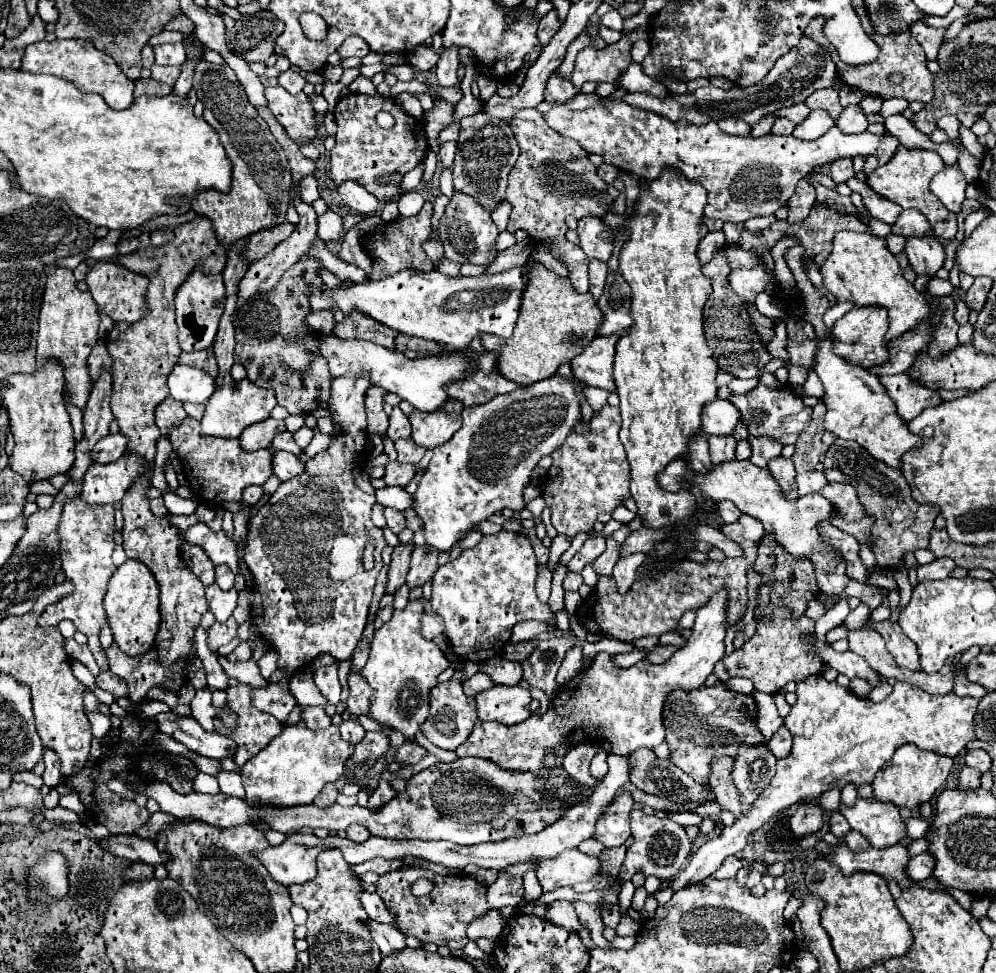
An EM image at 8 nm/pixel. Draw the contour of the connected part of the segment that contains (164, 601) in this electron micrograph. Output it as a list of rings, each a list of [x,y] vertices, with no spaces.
[[[141,478],[135,482],[135,486],[129,488],[129,492],[123,498],[123,548],[129,558],[141,560],[147,564],[147,568],[153,572],[153,576],[159,582],[161,590],[161,626],[157,634],[157,646],[161,650],[161,662],[165,666],[171,666],[179,658],[193,660],[193,628],[199,624],[203,612],[207,610],[203,584],[199,582],[197,574],[187,566],[187,562],[181,556],[181,534],[179,528],[173,526],[167,518],[155,518],[149,508],[147,490],[151,488],[151,482],[147,478]]]

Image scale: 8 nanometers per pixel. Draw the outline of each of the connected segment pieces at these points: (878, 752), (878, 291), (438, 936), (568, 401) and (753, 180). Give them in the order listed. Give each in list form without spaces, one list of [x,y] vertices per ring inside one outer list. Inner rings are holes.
[[[815,674],[797,682],[795,694],[797,702],[791,706],[791,712],[783,720],[793,736],[791,754],[777,762],[777,774],[751,804],[745,816],[737,818],[729,830],[721,832],[721,836],[707,840],[689,858],[689,864],[681,870],[681,874],[669,880],[669,888],[673,892],[715,874],[721,862],[727,856],[741,852],[747,844],[747,836],[761,828],[779,810],[785,810],[803,800],[815,800],[833,786],[843,788],[849,782],[855,786],[871,782],[877,770],[893,756],[901,744],[913,742],[923,750],[957,756],[951,752],[963,750],[969,740],[975,740],[973,716],[979,700],[957,698],[955,692],[933,696],[913,684],[895,682],[893,692],[883,702],[875,704],[867,698],[863,700],[855,696],[849,688],[843,688],[837,682],[829,682]]]
[[[837,232],[833,238],[833,250],[821,266],[821,276],[823,286],[839,302],[851,300],[857,306],[885,306],[889,310],[889,340],[917,326],[917,322],[925,320],[929,314],[929,304],[923,294],[903,278],[897,258],[887,250],[887,242],[873,234]]]
[[[403,866],[399,870],[391,870],[377,880],[377,894],[385,902],[387,910],[393,914],[395,926],[405,934],[405,936],[415,936],[417,940],[433,942],[437,946],[447,946],[451,950],[463,948],[469,938],[465,934],[469,922],[473,918],[483,916],[489,910],[489,904],[485,902],[485,884],[479,884],[471,876],[437,876],[435,872],[429,872],[425,868],[413,868],[413,866]],[[417,878],[427,878],[435,882],[435,888],[429,896],[415,898],[411,894],[411,884]]]
[[[559,374],[535,382],[533,386],[517,388],[513,394],[495,396],[491,402],[465,408],[463,426],[449,442],[433,448],[433,458],[419,482],[417,492],[413,494],[411,508],[423,520],[423,532],[427,544],[439,552],[449,552],[463,532],[481,524],[491,514],[501,512],[503,508],[521,510],[523,488],[529,484],[535,464],[543,456],[551,454],[567,438],[577,418],[581,418],[581,406],[579,398],[575,396],[575,386],[565,378],[561,378]]]
[[[611,102],[607,106],[593,106],[587,110],[569,110],[564,106],[559,106],[543,113],[543,117],[547,124],[561,136],[579,142],[579,146],[587,154],[599,154],[599,156],[603,156],[605,164],[611,164],[625,172],[633,172],[641,178],[653,180],[653,178],[657,178],[657,174],[663,168],[675,166],[687,178],[699,180],[707,188],[709,200],[705,206],[705,218],[715,218],[715,220],[733,222],[733,224],[741,224],[753,216],[775,214],[775,210],[783,208],[787,204],[787,200],[793,196],[797,182],[801,178],[805,178],[811,170],[815,170],[823,164],[831,164],[843,156],[851,156],[851,158],[857,154],[869,156],[869,154],[873,154],[873,150],[877,150],[877,142],[881,140],[881,136],[873,136],[871,132],[847,136],[847,134],[841,134],[835,126],[831,130],[827,130],[821,138],[809,140],[809,142],[799,140],[795,136],[775,136],[775,134],[767,134],[763,138],[729,136],[729,134],[721,132],[715,122],[709,122],[701,128],[689,126],[687,122],[669,122],[667,118],[661,118],[653,112],[637,110],[625,102]]]

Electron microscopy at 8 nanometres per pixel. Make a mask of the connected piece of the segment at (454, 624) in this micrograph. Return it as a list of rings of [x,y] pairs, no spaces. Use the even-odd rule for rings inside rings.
[[[501,530],[499,534],[483,536],[475,548],[463,550],[457,560],[435,572],[431,606],[437,616],[423,616],[425,638],[445,634],[459,658],[483,662],[499,654],[517,622],[551,622],[555,618],[553,610],[535,594],[537,566],[535,552],[523,534]]]

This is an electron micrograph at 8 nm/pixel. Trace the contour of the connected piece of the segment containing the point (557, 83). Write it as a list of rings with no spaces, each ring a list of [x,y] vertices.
[[[551,74],[547,88],[545,88],[545,100],[565,102],[567,100],[567,80],[559,80],[555,74]]]

